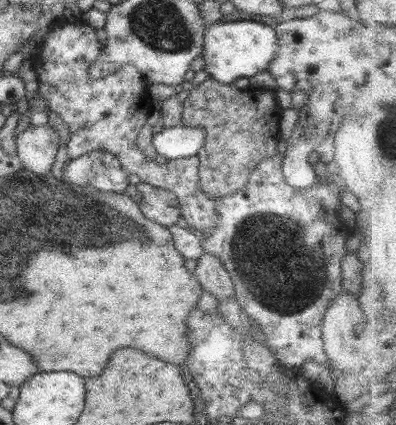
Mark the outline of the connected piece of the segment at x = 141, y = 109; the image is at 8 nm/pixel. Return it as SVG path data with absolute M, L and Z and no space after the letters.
M82 21L77 23L67 22L64 26L60 26L60 28L50 30L50 32L47 32L43 37L44 40L42 42L35 40L35 42L30 45L30 48L32 49L30 60L32 70L36 72L38 78L38 94L40 94L42 100L48 104L47 108L49 108L49 112L55 112L61 118L63 123L68 126L69 140L66 143L67 158L78 158L81 154L94 150L106 151L119 158L122 170L125 170L129 174L136 174L138 179L140 179L140 183L145 183L149 186L164 189L175 194L179 204L179 216L182 216L185 220L187 229L193 235L196 235L196 238L200 241L203 252L208 252L208 254L216 256L222 263L224 270L230 275L236 302L238 302L244 309L244 312L249 316L249 320L256 326L256 328L260 328L260 332L264 334L264 345L267 349L270 348L270 350L272 350L273 357L277 362L281 366L286 366L286 369L288 370L300 367L307 358L311 358L311 361L322 365L327 362L326 355L322 350L322 319L330 301L343 291L341 286L342 274L340 270L340 261L346 256L346 253L353 244L356 236L356 228L351 219L352 208L350 207L346 194L336 194L336 186L334 186L334 194L330 194L330 188L326 188L326 186L322 186L322 184L319 183L315 183L313 186L306 189L290 187L286 184L282 176L281 160L277 154L274 154L272 157L260 161L260 163L250 171L247 182L240 189L229 196L217 199L216 202L205 202L197 189L199 160L196 155L188 156L188 158L169 159L166 163L158 165L156 161L146 157L140 149L136 147L136 136L138 136L138 132L140 132L140 128L142 128L144 122L148 120L152 104L149 93L147 92L147 87L145 87L144 81L141 81L142 76L138 73L138 69L136 69L134 65L122 65L122 67L118 67L116 71L112 71L110 75L92 80L92 78L88 76L88 66L92 65L92 62L96 60L96 56L100 54L102 43L99 43L94 29L91 26L84 24Z

